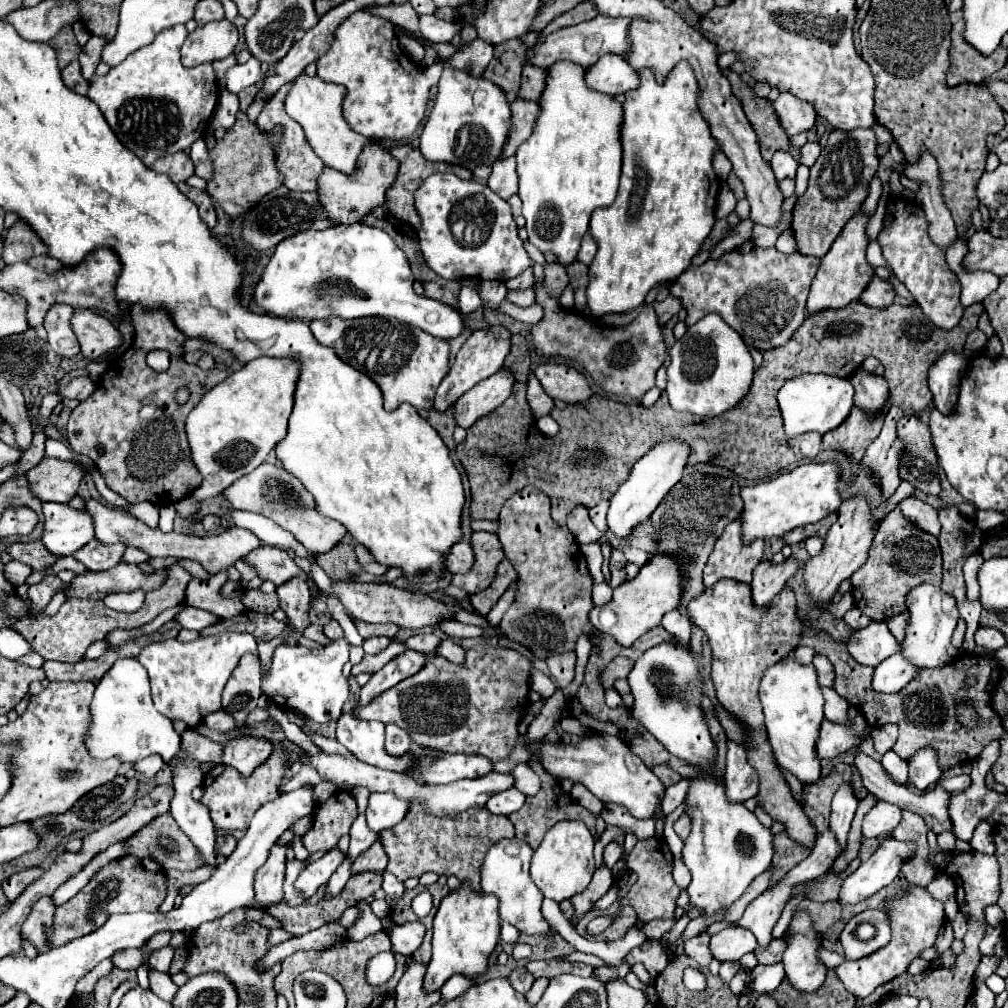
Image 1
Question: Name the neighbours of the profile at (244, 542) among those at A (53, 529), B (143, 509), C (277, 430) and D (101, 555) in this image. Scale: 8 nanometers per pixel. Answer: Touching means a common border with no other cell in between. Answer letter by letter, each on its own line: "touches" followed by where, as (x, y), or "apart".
A: touches (92, 521)
B: touches (140, 519)
C: apart
D: touches (110, 543)

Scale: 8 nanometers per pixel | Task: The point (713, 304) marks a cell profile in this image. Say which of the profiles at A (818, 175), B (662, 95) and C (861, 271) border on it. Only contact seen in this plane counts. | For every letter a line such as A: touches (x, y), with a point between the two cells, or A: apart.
A: touches (808, 254)
B: touches (680, 274)
C: touches (810, 286)

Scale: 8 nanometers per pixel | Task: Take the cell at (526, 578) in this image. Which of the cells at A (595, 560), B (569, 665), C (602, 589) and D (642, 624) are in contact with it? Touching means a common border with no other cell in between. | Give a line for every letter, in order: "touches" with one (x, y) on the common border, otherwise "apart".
A: touches (586, 563)
B: touches (559, 653)
C: touches (591, 595)
D: touches (589, 618)

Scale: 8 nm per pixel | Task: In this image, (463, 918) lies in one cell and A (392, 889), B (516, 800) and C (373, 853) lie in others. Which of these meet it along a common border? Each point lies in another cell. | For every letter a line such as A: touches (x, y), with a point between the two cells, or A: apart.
A: apart
B: apart
C: apart

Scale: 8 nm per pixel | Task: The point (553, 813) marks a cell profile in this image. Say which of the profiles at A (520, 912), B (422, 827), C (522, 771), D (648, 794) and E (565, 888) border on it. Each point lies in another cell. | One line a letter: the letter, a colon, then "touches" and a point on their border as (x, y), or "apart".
A: touches (526, 842)
B: touches (513, 824)
C: touches (538, 777)
D: touches (544, 766)
E: touches (568, 820)

